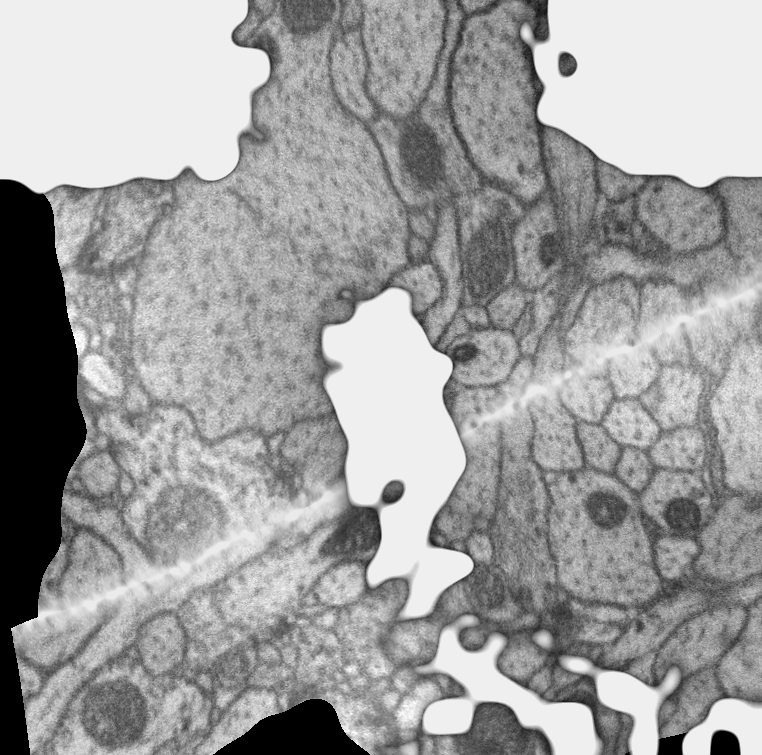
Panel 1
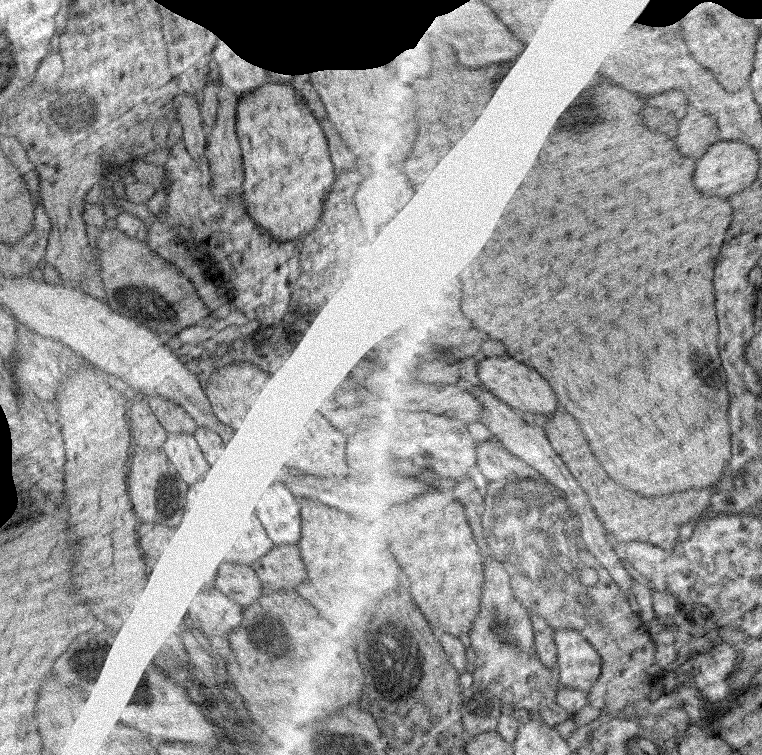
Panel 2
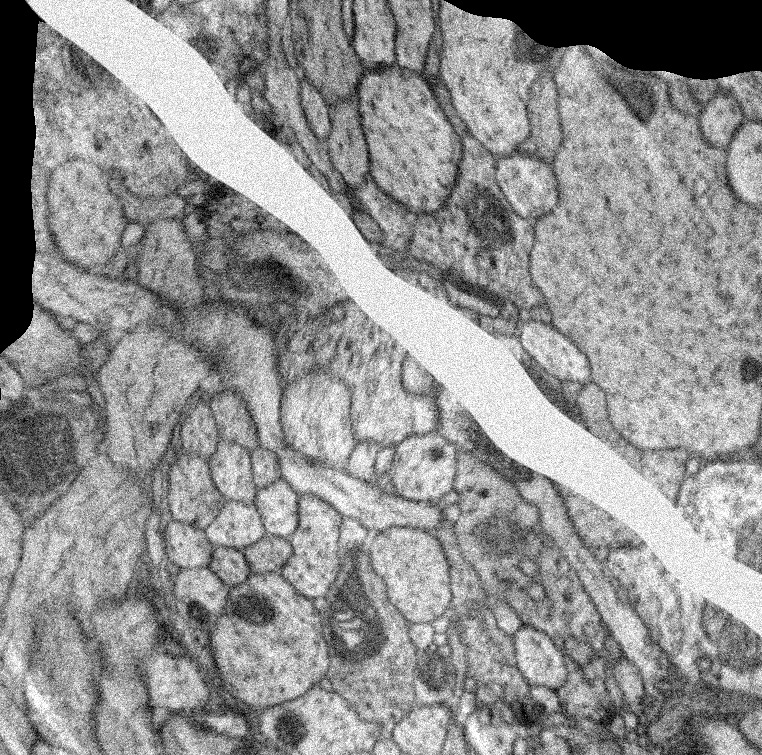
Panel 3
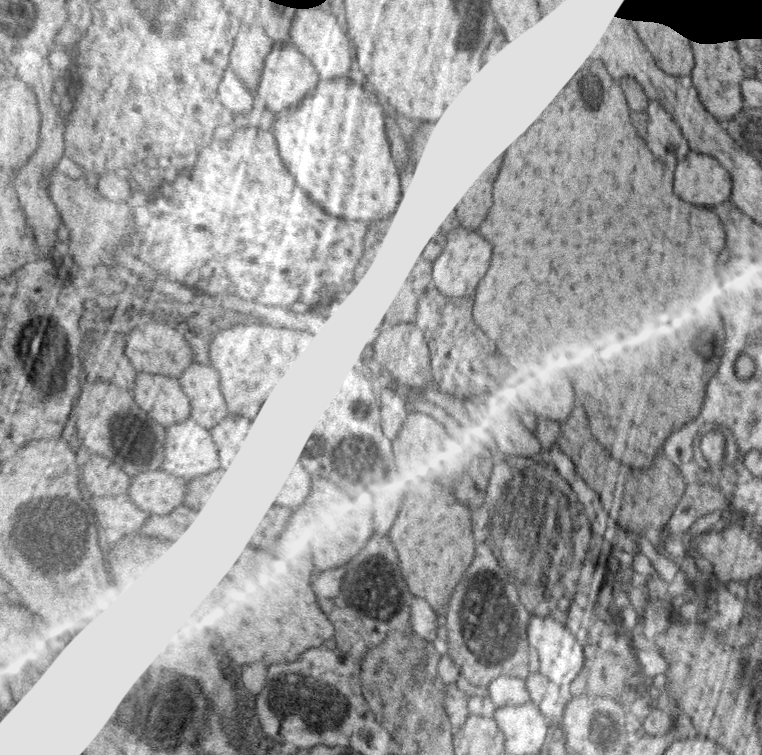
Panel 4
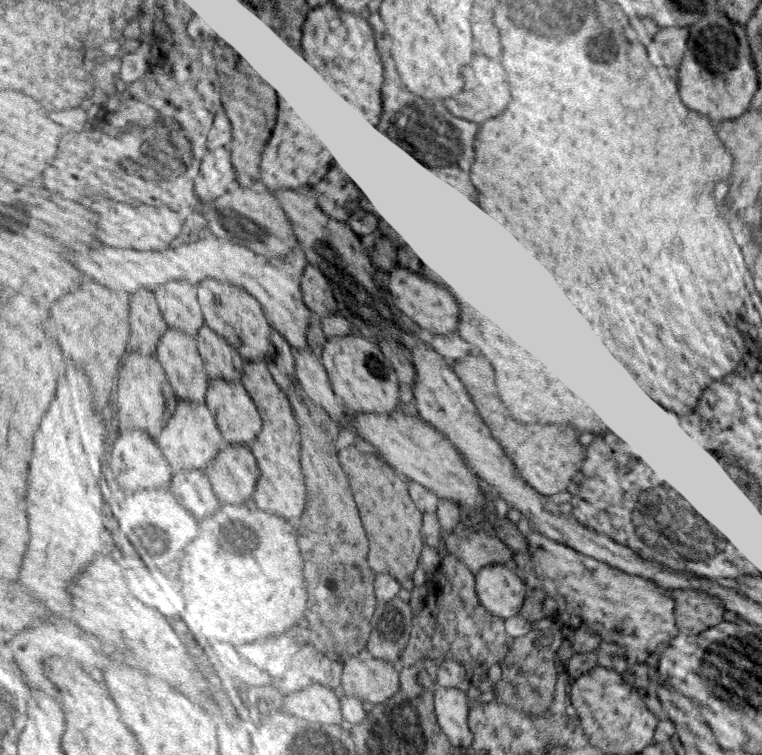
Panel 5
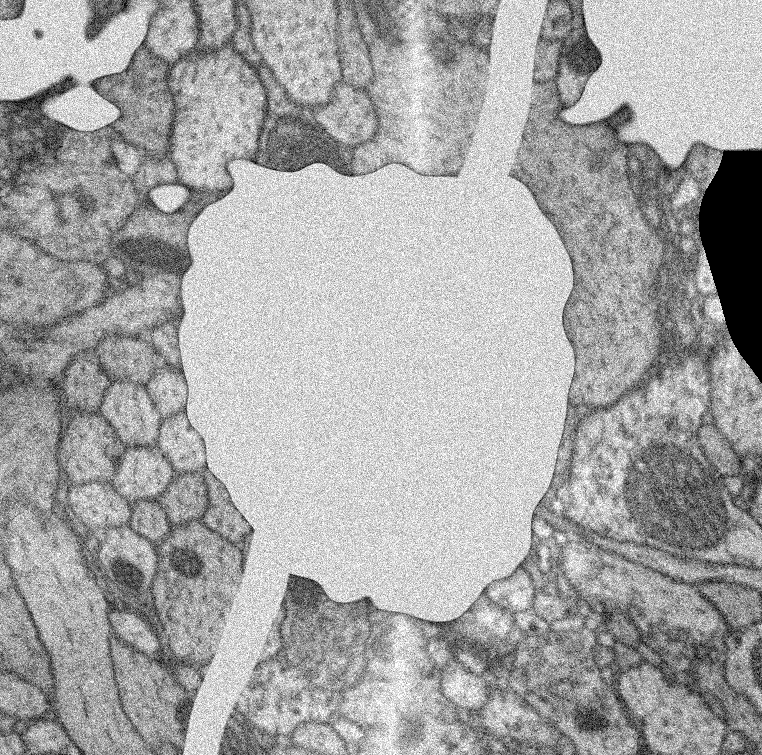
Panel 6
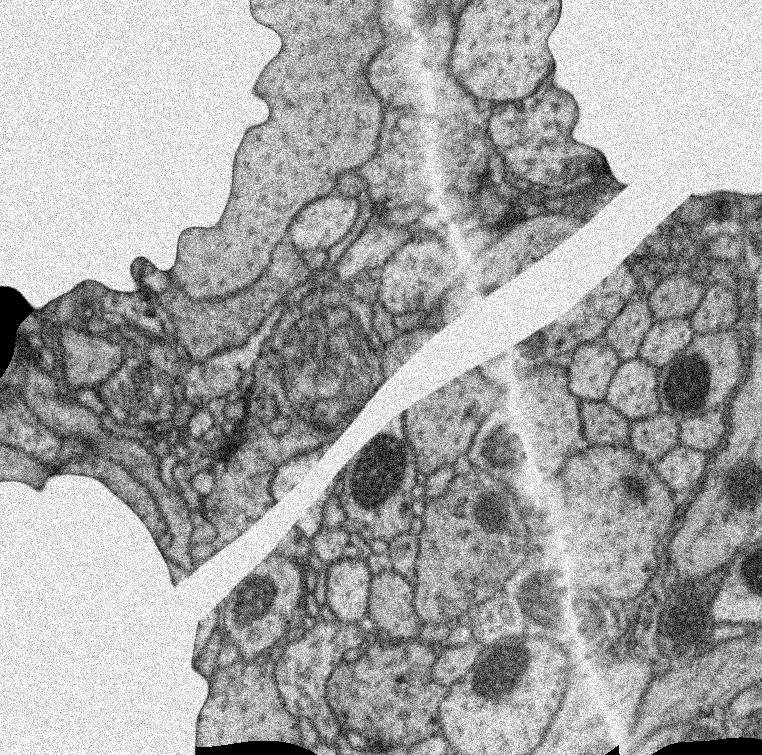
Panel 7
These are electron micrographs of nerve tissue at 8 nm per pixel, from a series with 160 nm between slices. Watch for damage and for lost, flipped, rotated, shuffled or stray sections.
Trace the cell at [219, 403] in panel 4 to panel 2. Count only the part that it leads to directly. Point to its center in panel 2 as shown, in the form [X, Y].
[215, 449]

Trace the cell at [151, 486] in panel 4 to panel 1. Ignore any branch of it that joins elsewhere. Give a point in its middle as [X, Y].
[633, 465]

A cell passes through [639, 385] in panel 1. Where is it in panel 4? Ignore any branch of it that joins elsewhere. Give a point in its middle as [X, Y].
[163, 397]

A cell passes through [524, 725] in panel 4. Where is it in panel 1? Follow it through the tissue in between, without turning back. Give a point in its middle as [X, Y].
[421, 702]

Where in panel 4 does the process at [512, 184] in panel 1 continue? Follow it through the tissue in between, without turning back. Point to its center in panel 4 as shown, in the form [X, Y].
[338, 147]

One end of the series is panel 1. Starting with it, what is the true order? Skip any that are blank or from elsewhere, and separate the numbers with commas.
1, 5, 6, 3, 2, 7, 4

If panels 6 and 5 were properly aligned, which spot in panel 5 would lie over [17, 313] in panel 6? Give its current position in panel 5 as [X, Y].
[83, 239]

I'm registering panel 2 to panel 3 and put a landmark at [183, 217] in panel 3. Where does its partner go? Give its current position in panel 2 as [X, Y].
[89, 228]

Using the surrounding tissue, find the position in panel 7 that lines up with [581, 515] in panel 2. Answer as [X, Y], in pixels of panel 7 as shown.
[280, 341]

